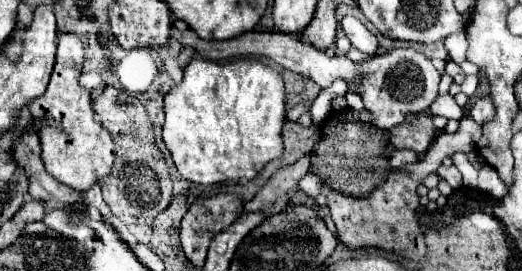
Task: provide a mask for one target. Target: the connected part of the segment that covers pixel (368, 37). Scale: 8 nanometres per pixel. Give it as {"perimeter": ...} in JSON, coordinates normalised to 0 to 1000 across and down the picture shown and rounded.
{"perimeter":[[[659,59],[651,89],[655,89],[655,111],[663,118],[667,148],[674,155],[674,170],[678,170],[682,185],[690,185],[690,192],[697,192],[697,199],[705,199],[705,207],[720,199],[720,185],[724,185],[724,148],[720,148],[720,133],[716,133],[686,66],[678,66],[678,59]]]}

